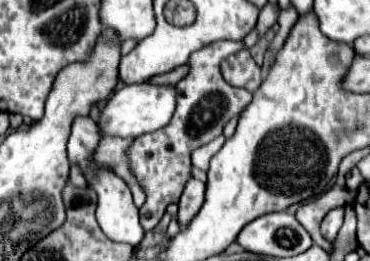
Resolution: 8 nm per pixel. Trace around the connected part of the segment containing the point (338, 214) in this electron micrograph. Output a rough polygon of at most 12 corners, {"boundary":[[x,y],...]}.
{"boundary":[[332,208],[322,220],[322,234],[334,240],[342,220],[344,208]]}

